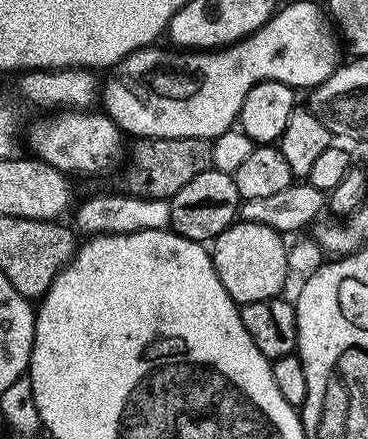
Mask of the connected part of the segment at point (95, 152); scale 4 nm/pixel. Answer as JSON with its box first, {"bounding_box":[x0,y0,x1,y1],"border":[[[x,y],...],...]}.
{"bounding_box":[27,109,124,176],"border":[[[59,109],[50,117],[43,118],[47,119],[32,125],[27,143],[31,146],[32,153],[39,158],[38,162],[48,168],[70,173],[72,176],[99,175],[102,171],[117,166],[122,155],[124,158],[124,132],[120,131],[119,126],[106,113],[95,109]]]}

